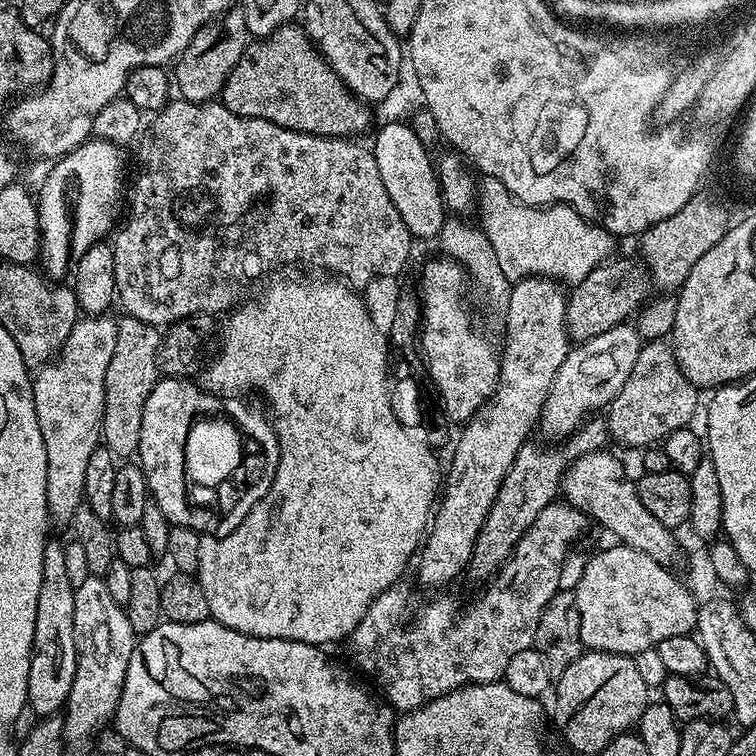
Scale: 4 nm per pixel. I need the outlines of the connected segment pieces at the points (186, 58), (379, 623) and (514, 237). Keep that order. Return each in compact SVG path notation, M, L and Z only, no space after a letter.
M233 6L223 16L202 26L174 64L174 88L183 99L199 104L215 101L223 93L230 70L238 66L238 58L248 49L250 37L243 8Z
M554 502L538 514L538 518L524 532L518 546L512 551L512 556L492 577L481 600L476 600L456 620L452 628L452 600L448 594L436 594L427 604L425 593L412 592L407 582L391 584L366 610L362 622L350 637L352 656L356 664L381 688L383 699L391 704L397 713L412 712L427 701L444 696L455 688L464 688L468 684L495 684L501 679L510 666L510 658L518 654L518 650L533 647L535 630L543 608L560 591L558 574L562 562L568 553L573 551L576 539L584 532L584 527L590 524L589 517L569 504Z
M484 178L481 181L481 184L480 181L478 184L478 208L480 204L478 224L488 236L490 245L500 259L502 274L509 282L524 280L527 276L547 276L557 282L563 282L568 277L568 274L564 274L566 272L564 268L568 266L570 270L570 262L576 260L570 256L582 256L584 254L582 246L590 246L590 240L594 238L594 234L602 234L602 228L597 224L588 223L567 204L553 204L541 208L521 206L508 195L506 186L502 186L502 182L491 178Z

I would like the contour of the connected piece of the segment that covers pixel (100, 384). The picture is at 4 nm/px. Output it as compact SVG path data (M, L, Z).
M87 314L81 315L79 319L77 319L76 321L74 330L70 332L70 338L66 338L66 342L62 346L62 350L57 354L55 360L49 360L47 364L43 365L43 367L41 367L39 371L37 371L40 373L38 374L35 373L34 379L32 381L32 397L34 398L34 406L36 407L36 413L38 414L38 426L42 430L42 442L46 446L46 502L48 503L48 514L49 514L49 517L51 517L51 519L55 521L55 523L57 520L58 523L66 524L66 526L72 524L72 519L74 518L74 514L85 503L84 487L86 486L86 466L90 462L90 454L94 454L94 450L96 448L101 447L101 444L102 444L102 433L104 430L104 407L106 406L106 370L108 370L110 367L110 360L114 358L114 346L117 345L118 343L118 330L119 330L119 323L117 323L115 319L112 321L110 317L111 315L108 315L108 314L101 314L98 316L89 316Z

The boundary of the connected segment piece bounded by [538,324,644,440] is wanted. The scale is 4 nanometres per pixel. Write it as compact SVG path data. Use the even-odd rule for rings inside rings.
M623 324L571 347L551 383L550 394L540 414L539 429L552 436L548 438L562 440L572 435L586 417L597 413L594 411L605 409L626 384L643 345L635 327Z

